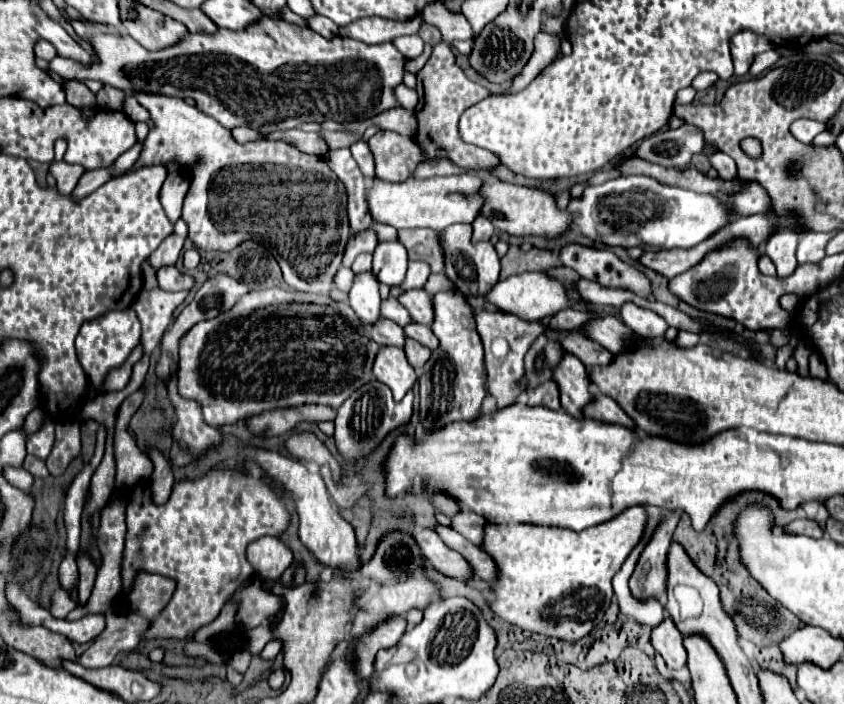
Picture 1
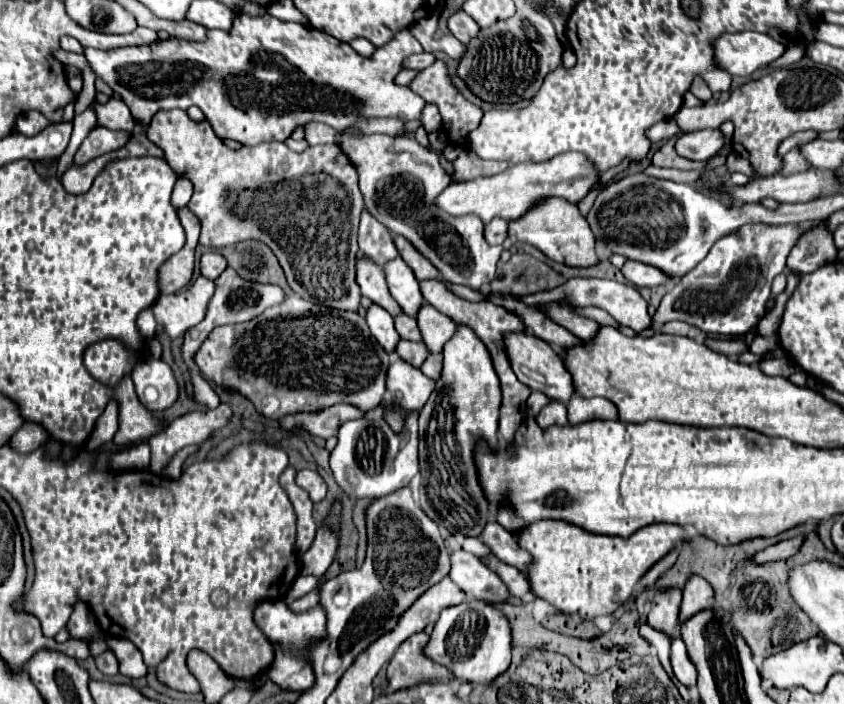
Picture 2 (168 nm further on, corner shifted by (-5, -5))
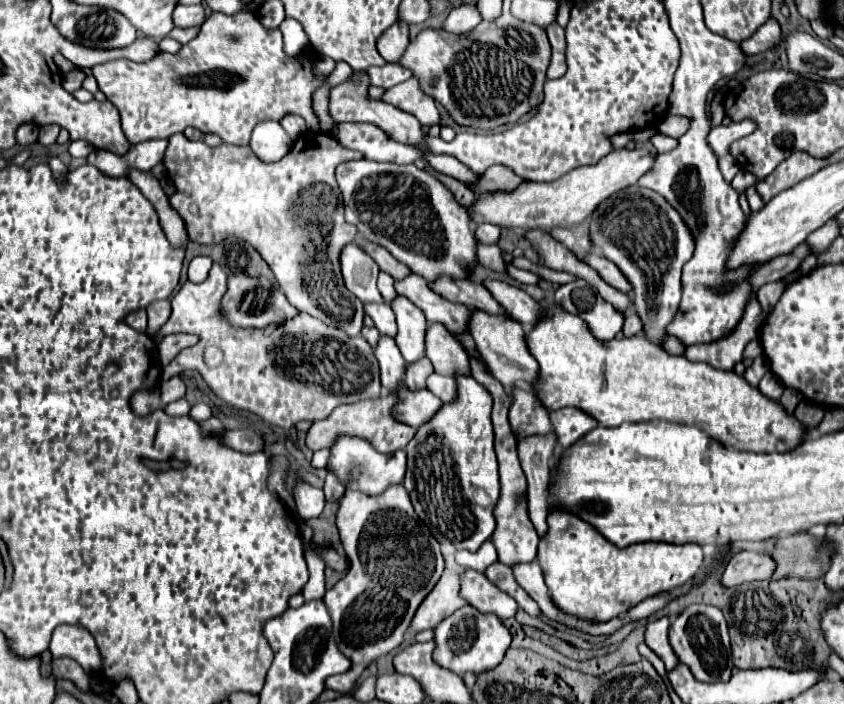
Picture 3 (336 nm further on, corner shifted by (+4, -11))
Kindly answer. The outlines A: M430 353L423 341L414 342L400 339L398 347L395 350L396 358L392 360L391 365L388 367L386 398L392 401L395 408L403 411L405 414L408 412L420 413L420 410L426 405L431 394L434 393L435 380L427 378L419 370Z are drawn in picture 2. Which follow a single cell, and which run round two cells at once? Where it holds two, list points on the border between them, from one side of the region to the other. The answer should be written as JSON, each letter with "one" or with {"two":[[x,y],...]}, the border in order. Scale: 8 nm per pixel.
{"A":{"two":[[396,358],[404,359],[418,368]]}}

